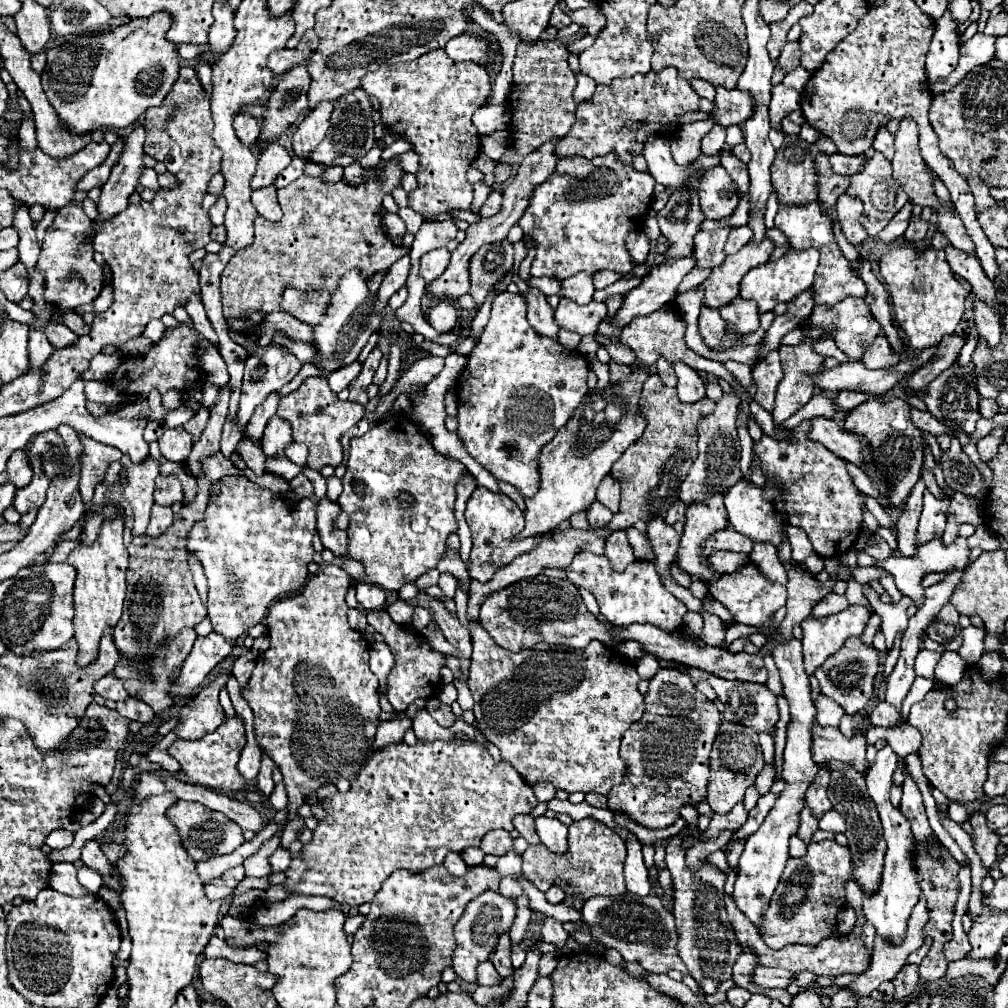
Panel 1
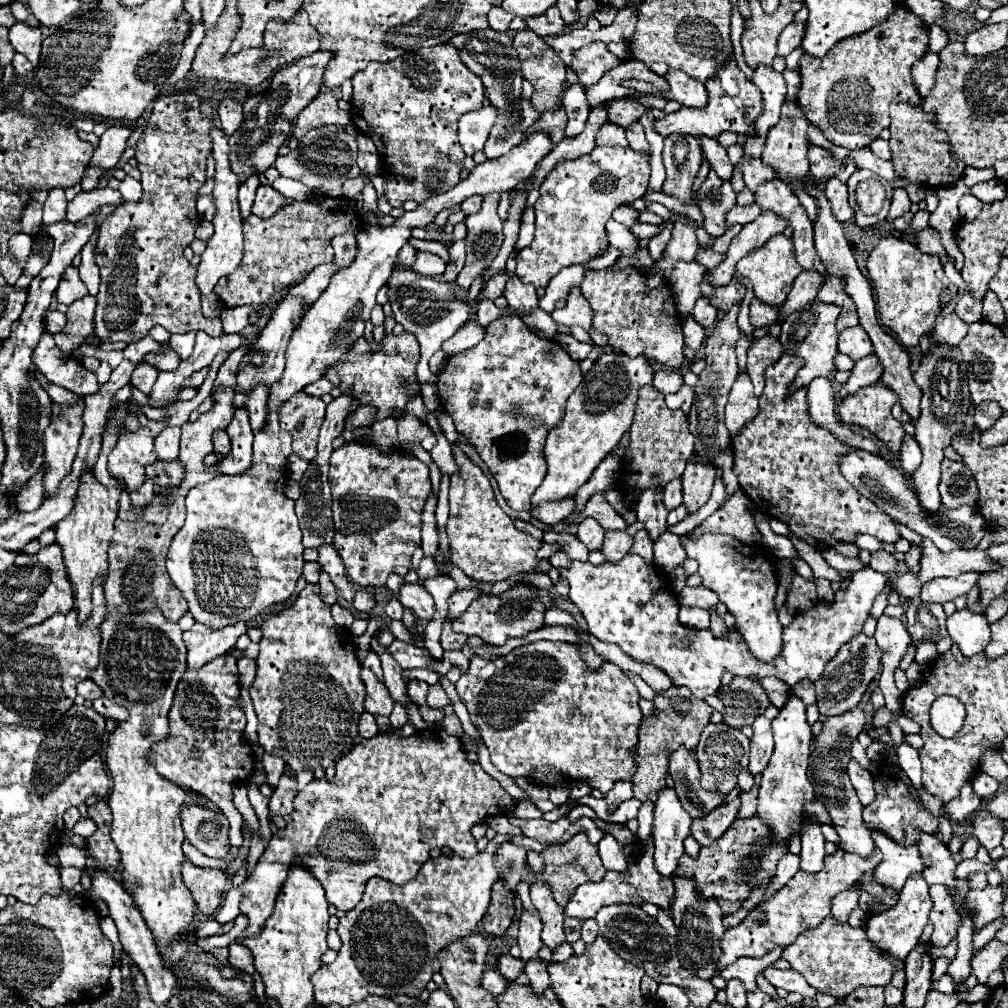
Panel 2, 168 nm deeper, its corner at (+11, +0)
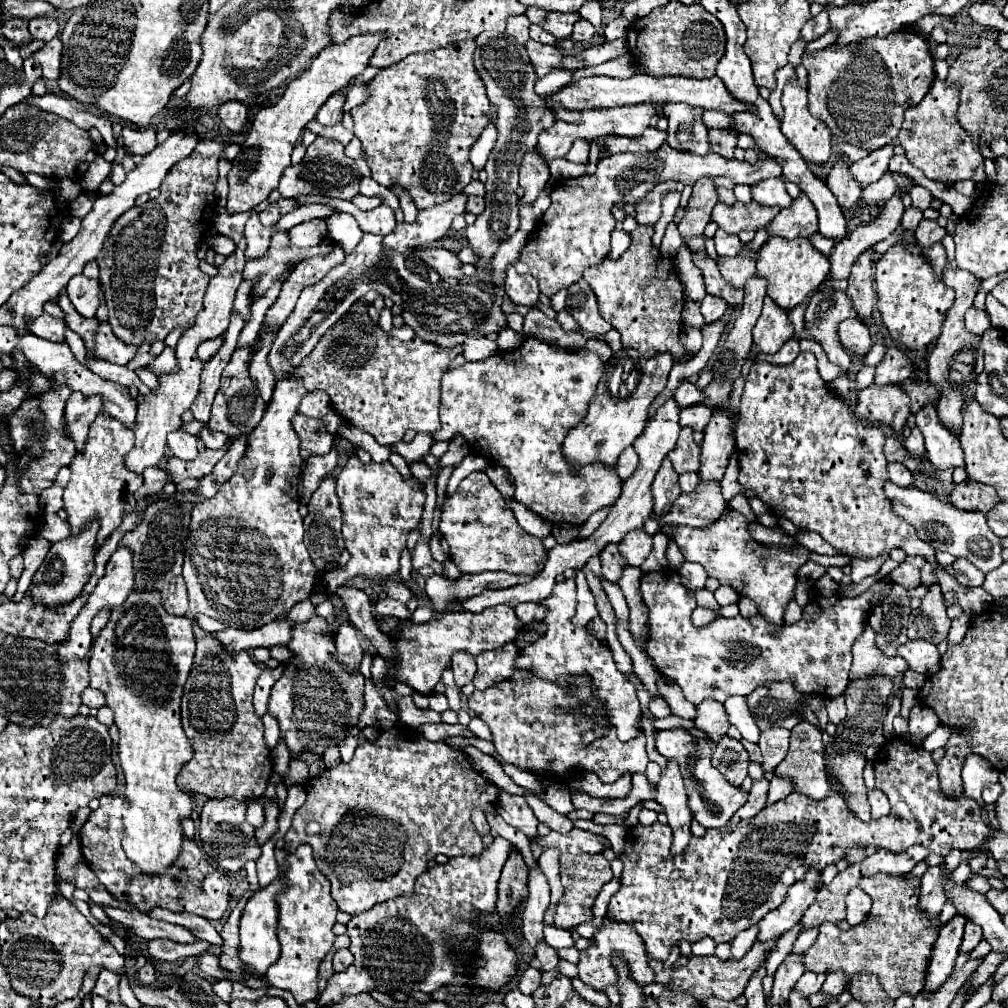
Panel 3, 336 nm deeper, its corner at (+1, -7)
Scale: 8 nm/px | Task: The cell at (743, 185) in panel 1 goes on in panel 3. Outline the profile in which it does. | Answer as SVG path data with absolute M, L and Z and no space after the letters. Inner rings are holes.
M709 129L711 151L719 153L725 159L733 159L733 149L737 145L737 135L731 129Z

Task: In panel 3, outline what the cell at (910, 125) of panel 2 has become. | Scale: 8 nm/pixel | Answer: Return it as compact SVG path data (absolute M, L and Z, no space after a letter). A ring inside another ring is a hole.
M935 79L923 103L905 111L905 121L897 135L897 143L905 149L907 159L919 167L927 179L953 185L961 179L971 179L977 165L983 163L979 149L973 145L969 133L957 121L959 89L947 85L947 81Z

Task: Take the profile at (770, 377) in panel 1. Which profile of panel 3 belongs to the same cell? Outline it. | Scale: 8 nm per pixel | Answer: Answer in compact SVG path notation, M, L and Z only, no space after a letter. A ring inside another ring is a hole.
M789 339L777 353L773 353L773 355L761 355L759 359L757 359L757 363L759 361L769 361L769 363L775 363L775 365L787 365L787 363L791 363L797 355L799 355L799 341L797 339Z

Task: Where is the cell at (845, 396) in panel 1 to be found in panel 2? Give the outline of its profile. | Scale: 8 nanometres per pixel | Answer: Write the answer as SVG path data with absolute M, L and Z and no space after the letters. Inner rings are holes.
M871 354L867 358L861 358L859 362L855 362L851 376L845 384L841 384L841 396L849 396L859 392L861 388L867 388L869 384L875 384L881 376L883 368L877 364L877 356Z

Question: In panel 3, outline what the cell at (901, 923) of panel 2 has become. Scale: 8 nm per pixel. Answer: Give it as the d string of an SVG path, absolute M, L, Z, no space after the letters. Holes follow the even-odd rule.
M929 867L921 877L921 909L929 917L939 917L947 897L943 895L943 873L941 867Z

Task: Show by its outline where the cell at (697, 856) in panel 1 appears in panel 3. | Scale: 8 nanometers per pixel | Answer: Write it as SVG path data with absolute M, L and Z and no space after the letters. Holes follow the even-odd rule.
M767 777L761 779L761 781L755 781L753 789L749 793L749 801L733 815L733 819L731 819L729 825L735 827L735 823L739 823L739 821L755 817L765 807L765 803L767 803L767 791L769 791L769 779Z

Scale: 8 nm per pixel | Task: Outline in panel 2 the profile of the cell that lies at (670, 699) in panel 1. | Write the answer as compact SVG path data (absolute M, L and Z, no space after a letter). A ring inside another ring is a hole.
M671 686L665 692L657 692L653 698L653 714L645 716L639 724L639 742L637 750L633 750L633 758L637 764L637 772L633 774L633 796L641 802L657 802L657 792L667 786L667 774L669 774L669 758L671 752L675 752L679 746L685 746L689 752L697 748L701 730L709 724L709 716L713 708L701 700L695 698L687 688Z

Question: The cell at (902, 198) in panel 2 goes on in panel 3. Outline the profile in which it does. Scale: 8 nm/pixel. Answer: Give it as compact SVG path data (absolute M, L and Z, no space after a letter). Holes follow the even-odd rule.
M921 185L911 187L909 195L911 195L911 199L913 199L913 205L919 207L919 209L923 209L923 211L929 209L929 205L931 205L931 201L933 201L933 195L931 195L925 187L921 187Z

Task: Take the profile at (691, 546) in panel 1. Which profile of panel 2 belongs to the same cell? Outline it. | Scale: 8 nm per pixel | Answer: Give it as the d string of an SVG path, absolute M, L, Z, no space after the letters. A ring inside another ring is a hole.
M695 456L689 458L689 464L681 476L683 482L683 504L687 514L695 514L711 496L715 480L715 470L711 464L697 460Z

